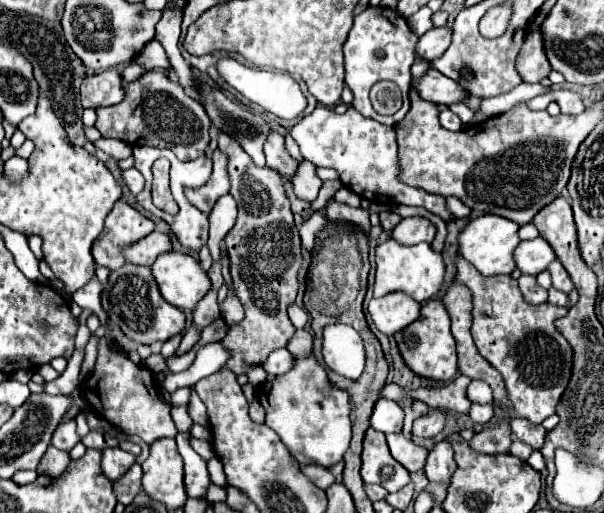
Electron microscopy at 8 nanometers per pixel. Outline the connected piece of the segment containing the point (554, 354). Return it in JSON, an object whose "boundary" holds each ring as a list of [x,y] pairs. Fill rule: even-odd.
{"boundary":[[[455,254],[453,258],[455,264],[455,282],[467,286],[471,290],[473,296],[473,326],[471,326],[471,334],[475,340],[475,346],[479,350],[479,354],[501,372],[503,380],[505,380],[505,388],[507,388],[507,396],[511,396],[511,408],[503,408],[501,404],[493,404],[493,418],[491,422],[483,424],[483,430],[487,428],[495,428],[501,424],[509,424],[515,418],[527,418],[531,424],[541,424],[547,416],[555,414],[555,408],[563,396],[563,390],[567,390],[567,382],[571,380],[571,366],[573,366],[573,350],[571,344],[563,338],[563,334],[555,328],[555,320],[567,314],[567,308],[559,308],[559,306],[551,306],[549,302],[533,306],[529,302],[525,302],[517,280],[513,280],[511,276],[483,276],[479,274],[479,270],[475,270],[475,266],[471,266],[471,262],[467,262],[465,258],[459,258],[459,254]]]}

